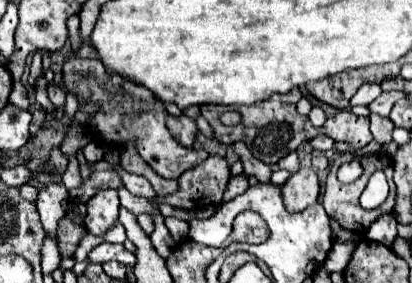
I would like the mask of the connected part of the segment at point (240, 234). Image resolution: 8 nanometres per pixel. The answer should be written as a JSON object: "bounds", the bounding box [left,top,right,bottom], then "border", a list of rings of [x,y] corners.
{"bounds":[223,212,269,246],"border":[[[241,212],[237,218],[235,218],[235,224],[233,224],[233,232],[229,236],[229,240],[223,244],[229,246],[231,242],[249,242],[249,244],[261,244],[265,242],[269,236],[267,232],[267,224],[263,224],[263,218],[257,214],[257,212]]]}

